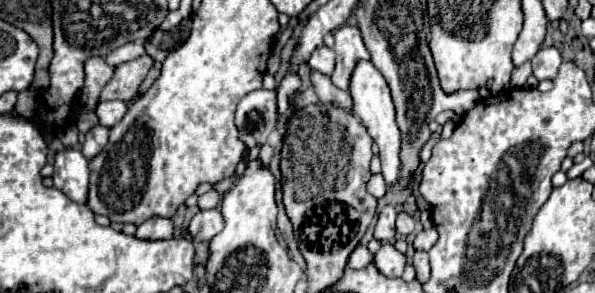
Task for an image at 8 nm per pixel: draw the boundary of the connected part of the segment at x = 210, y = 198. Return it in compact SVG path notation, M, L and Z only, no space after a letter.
M215 189L199 195L199 207L201 209L215 209L215 207L219 207L219 203L221 203L221 193L217 193Z

